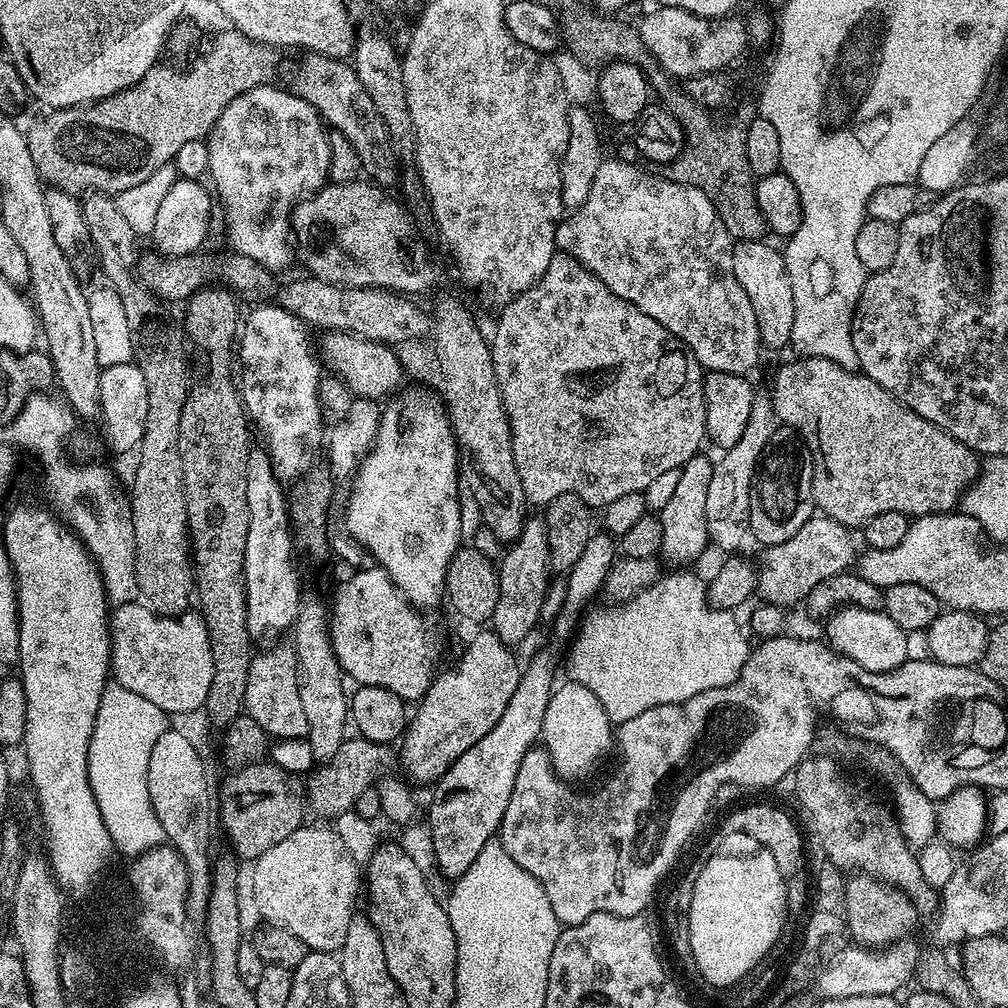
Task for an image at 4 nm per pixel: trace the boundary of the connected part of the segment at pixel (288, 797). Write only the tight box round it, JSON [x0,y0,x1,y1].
[220,762,305,862]

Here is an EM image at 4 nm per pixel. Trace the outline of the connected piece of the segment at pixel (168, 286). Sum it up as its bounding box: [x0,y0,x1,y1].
[138,250,275,301]

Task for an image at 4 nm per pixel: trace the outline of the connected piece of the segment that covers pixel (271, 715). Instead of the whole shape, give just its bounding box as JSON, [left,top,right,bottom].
[244,652,308,740]

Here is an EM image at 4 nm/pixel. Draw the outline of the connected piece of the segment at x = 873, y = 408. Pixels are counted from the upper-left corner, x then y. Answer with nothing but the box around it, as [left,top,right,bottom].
[770,356,982,530]

